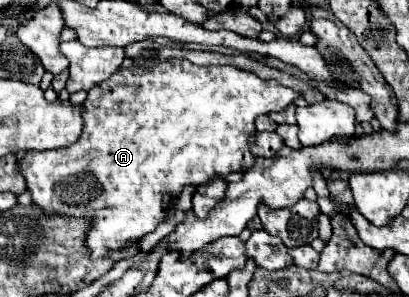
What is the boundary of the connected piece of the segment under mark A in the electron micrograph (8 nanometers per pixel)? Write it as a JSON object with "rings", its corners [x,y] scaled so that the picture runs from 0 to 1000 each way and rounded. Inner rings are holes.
{"rings":[[[413,195],[399,215],[379,222],[379,229],[296,229],[286,236],[267,269],[227,290],[213,310],[213,337],[203,343],[203,444],[188,465],[188,478],[159,492],[159,498],[139,498],[139,505],[110,505],[110,512],[90,512],[90,505],[71,505],[56,539],[42,552],[51,593],[66,613],[66,640],[76,646],[76,673],[86,694],[95,694],[115,727],[174,727],[174,734],[208,734],[222,747],[222,768],[213,781],[213,795],[203,801],[203,828],[218,848],[218,862],[227,875],[237,869],[257,869],[276,848],[291,848],[320,822],[330,822],[340,801],[350,801],[355,788],[374,781],[384,761],[394,761],[408,734],[413,734],[413,707],[418,687],[428,687],[438,673],[438,653],[452,626],[491,626],[511,606],[526,606],[531,593],[550,593],[560,579],[599,579],[604,566],[614,566],[628,539],[628,525],[614,512],[614,478],[623,458],[623,397],[633,384],[658,384],[658,377],[687,377],[697,357],[707,357],[731,316],[716,310],[711,296],[687,290],[672,269],[638,269],[633,256],[614,249],[614,242],[594,242],[579,236],[570,222],[482,222],[462,202],[443,202],[443,195]],[[413,653],[418,680],[403,680],[403,660]]]}

